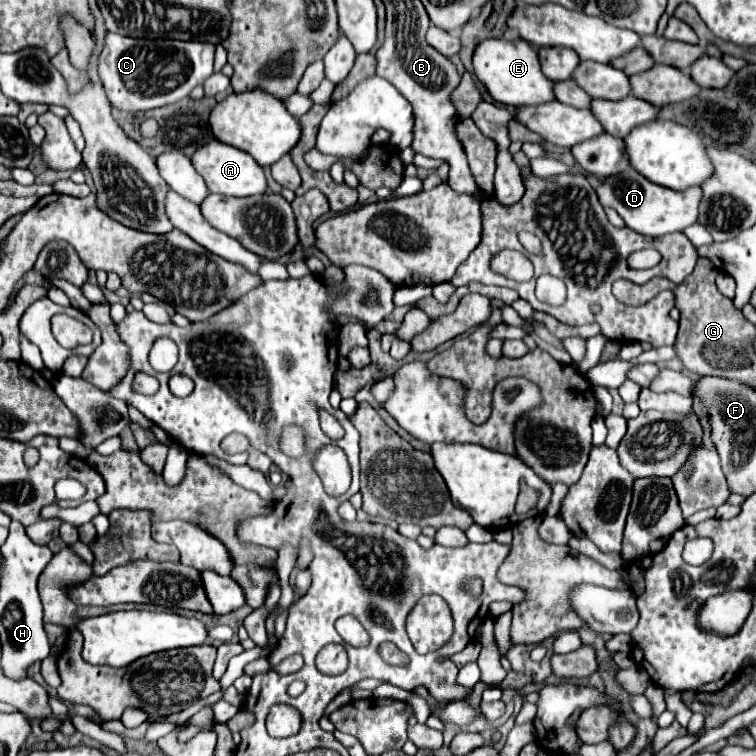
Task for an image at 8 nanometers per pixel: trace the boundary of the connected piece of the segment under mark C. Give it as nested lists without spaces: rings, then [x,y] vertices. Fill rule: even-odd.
[[[107,33],[105,45],[97,59],[97,71],[103,83],[103,89],[107,93],[107,99],[115,109],[129,111],[129,113],[149,111],[149,109],[157,109],[157,107],[181,101],[191,93],[195,85],[201,85],[213,73],[213,53],[215,53],[213,43],[175,41],[175,39],[133,39],[117,33]]]

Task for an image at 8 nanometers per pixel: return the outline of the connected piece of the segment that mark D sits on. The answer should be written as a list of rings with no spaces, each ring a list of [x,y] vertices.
[[[629,167],[629,171],[623,171],[619,175],[605,177],[597,185],[595,191],[597,191],[603,207],[613,207],[629,229],[633,229],[641,235],[647,235],[647,237],[661,237],[667,233],[683,231],[685,227],[693,225],[697,221],[697,207],[701,201],[699,187],[687,187],[687,191],[667,189],[667,187],[647,181],[643,175],[639,175],[631,167]]]

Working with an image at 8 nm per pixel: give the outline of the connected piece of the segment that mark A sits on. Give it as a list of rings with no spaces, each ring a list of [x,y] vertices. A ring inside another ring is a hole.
[[[213,139],[211,143],[207,143],[207,147],[199,147],[199,151],[191,155],[191,163],[195,171],[205,179],[207,189],[211,193],[221,193],[231,197],[249,197],[249,195],[261,195],[267,191],[267,179],[261,165],[257,165],[257,161],[249,153],[235,149],[227,143]]]

